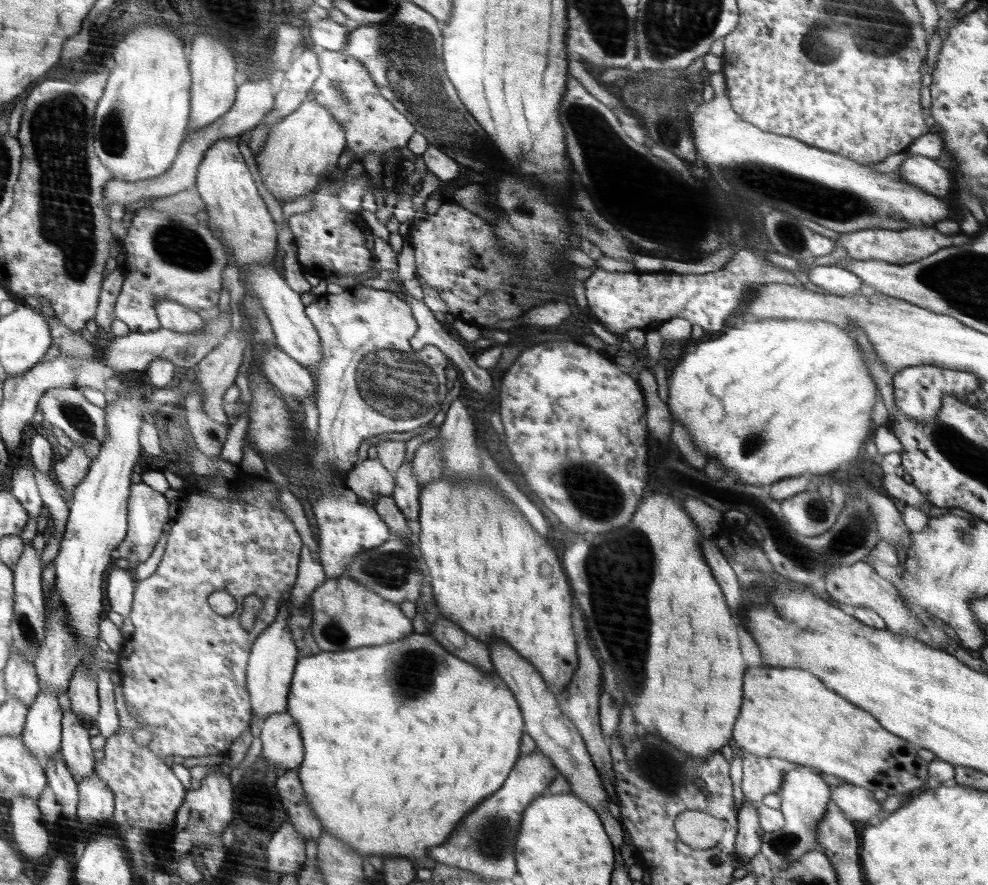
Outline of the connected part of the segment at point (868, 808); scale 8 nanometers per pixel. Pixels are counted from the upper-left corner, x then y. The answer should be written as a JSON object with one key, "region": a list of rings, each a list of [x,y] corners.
{"region":[[[847,782],[837,786],[830,786],[830,801],[836,804],[840,810],[846,811],[846,814],[858,822],[864,820],[867,823],[876,814],[882,814],[882,808],[880,808],[881,803],[873,798],[873,792],[852,783]]]}

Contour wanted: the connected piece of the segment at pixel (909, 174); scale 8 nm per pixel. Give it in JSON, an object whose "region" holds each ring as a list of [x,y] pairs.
{"region":[[[916,155],[904,160],[904,164],[898,168],[897,176],[906,179],[908,183],[914,183],[933,196],[944,196],[946,190],[948,194],[952,190],[950,172],[946,172],[942,166],[938,166],[936,160],[930,160],[926,156]]]}

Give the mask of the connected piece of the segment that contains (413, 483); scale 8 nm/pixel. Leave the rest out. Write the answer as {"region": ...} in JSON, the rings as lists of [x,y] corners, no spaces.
{"region":[[[413,461],[403,462],[395,475],[395,487],[392,498],[406,520],[419,522],[421,486],[414,477]]]}

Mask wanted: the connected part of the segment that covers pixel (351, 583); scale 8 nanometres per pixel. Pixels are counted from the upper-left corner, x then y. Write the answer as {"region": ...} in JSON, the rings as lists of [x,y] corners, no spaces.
{"region":[[[342,573],[338,578],[326,579],[320,583],[314,591],[312,591],[312,623],[310,623],[310,631],[320,646],[320,650],[326,652],[334,652],[334,650],[352,650],[358,646],[383,645],[386,643],[398,641],[406,637],[412,632],[412,624],[410,618],[404,616],[404,612],[400,610],[398,604],[385,599],[376,591],[362,585],[360,581],[356,581],[354,577],[346,573]]]}

